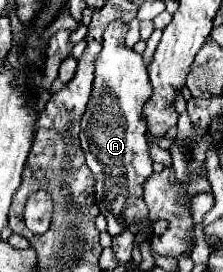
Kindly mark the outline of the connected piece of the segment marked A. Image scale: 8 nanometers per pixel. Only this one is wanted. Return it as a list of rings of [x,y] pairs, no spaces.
[[[115,20],[103,34],[103,50],[99,52],[95,60],[95,80],[93,80],[93,92],[87,104],[87,112],[81,118],[81,148],[87,156],[87,166],[91,168],[95,176],[95,198],[101,208],[101,214],[109,222],[109,234],[117,236],[123,228],[131,226],[133,222],[145,222],[147,220],[147,206],[143,202],[143,182],[153,174],[153,160],[149,158],[149,146],[145,138],[145,120],[141,118],[141,108],[147,102],[151,94],[151,84],[147,76],[147,66],[143,64],[143,56],[133,52],[125,46],[125,34],[129,30],[129,24]]]

